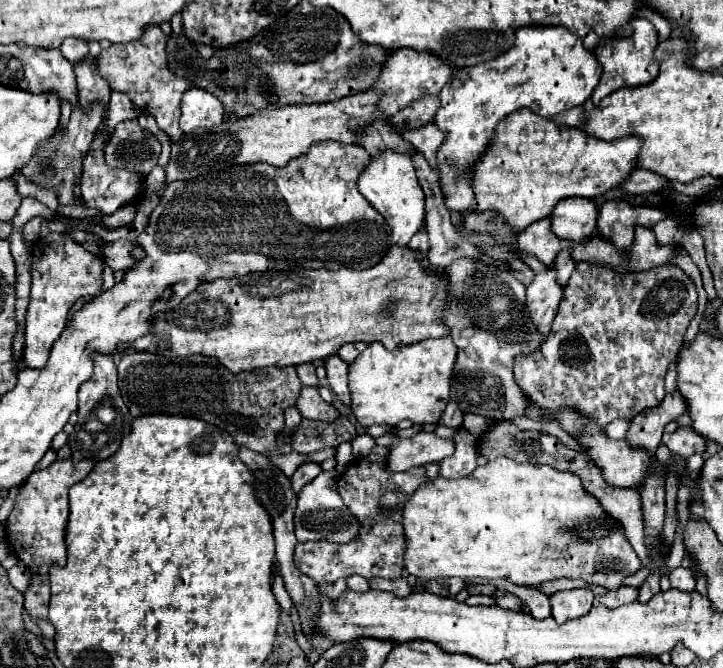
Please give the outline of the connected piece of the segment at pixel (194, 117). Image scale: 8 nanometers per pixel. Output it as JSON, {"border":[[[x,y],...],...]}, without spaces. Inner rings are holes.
{"border":[[[192,87],[184,93],[180,129],[190,133],[198,127],[216,127],[224,121],[224,105],[212,93]]]}

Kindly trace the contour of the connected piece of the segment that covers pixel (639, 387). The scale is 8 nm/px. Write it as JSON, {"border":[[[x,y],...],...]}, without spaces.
{"border":[[[662,265],[662,267],[654,267],[648,271],[640,271],[640,273],[628,273],[628,275],[618,275],[614,269],[608,269],[608,267],[594,267],[584,273],[574,271],[568,285],[564,287],[564,299],[560,301],[560,309],[558,309],[556,319],[552,323],[552,331],[546,337],[546,341],[542,343],[540,351],[536,351],[536,355],[528,355],[528,359],[516,361],[516,381],[520,383],[520,387],[526,389],[528,397],[536,403],[536,407],[532,407],[532,411],[528,411],[528,417],[548,423],[548,419],[540,419],[540,411],[560,411],[560,407],[580,407],[580,411],[584,411],[600,427],[606,427],[610,421],[614,421],[618,417],[632,419],[638,413],[642,413],[644,409],[658,407],[658,403],[662,403],[662,399],[666,395],[664,377],[666,377],[668,365],[678,357],[680,347],[684,343],[684,333],[686,333],[692,317],[696,315],[696,309],[698,309],[696,287],[694,287],[692,279],[676,265]]]}

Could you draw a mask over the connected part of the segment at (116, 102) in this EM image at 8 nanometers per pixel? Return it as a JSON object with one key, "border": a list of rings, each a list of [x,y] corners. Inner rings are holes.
{"border":[[[114,91],[112,97],[110,97],[110,107],[108,107],[108,115],[106,115],[110,131],[112,131],[120,121],[136,119],[136,117],[138,117],[136,105],[134,105],[128,97],[124,97],[124,93],[116,93],[116,91]]]}

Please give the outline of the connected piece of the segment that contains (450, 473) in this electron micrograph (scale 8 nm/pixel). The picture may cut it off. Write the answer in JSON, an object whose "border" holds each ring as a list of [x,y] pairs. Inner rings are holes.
{"border":[[[464,427],[456,429],[454,433],[456,451],[448,459],[440,461],[440,477],[446,479],[460,479],[470,475],[476,469],[476,437],[468,433]]]}

